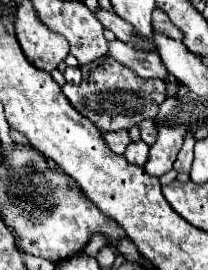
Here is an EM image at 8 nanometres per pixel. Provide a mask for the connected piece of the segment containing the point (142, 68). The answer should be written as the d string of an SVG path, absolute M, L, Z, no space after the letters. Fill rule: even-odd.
M114 39L108 43L108 53L110 57L114 57L118 63L122 63L124 67L128 67L130 71L134 71L138 77L160 77L164 79L164 75L168 73L164 63L160 61L160 57L156 53L144 53L144 51L136 51L130 45Z

